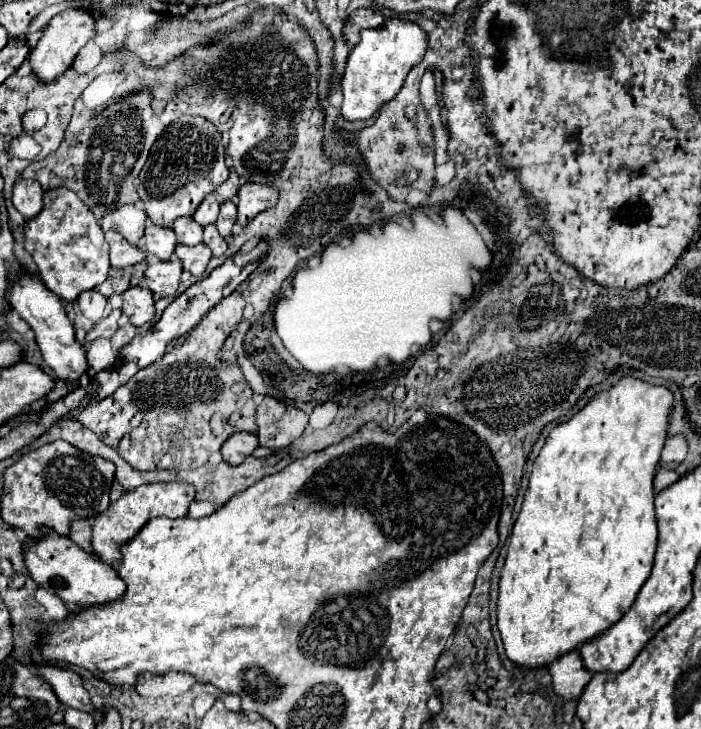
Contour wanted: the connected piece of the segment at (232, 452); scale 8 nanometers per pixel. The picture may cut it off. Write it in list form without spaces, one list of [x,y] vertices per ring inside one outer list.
[[[236,432],[232,434],[224,446],[222,446],[222,458],[224,462],[236,466],[240,464],[246,456],[252,454],[252,450],[258,446],[258,438],[254,434],[246,434],[246,432]]]

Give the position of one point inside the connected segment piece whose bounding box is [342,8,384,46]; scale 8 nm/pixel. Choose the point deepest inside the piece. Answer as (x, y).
(365, 17)

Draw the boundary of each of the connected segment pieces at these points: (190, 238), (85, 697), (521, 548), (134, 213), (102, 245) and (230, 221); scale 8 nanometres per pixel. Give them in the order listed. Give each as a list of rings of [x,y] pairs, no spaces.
[[[180,218],[174,222],[172,228],[174,228],[180,244],[194,246],[194,244],[202,242],[202,226],[198,226],[192,218]]]
[[[42,666],[40,668],[42,678],[52,686],[52,690],[56,692],[58,700],[68,706],[68,708],[76,708],[80,712],[94,712],[94,704],[90,700],[88,690],[82,686],[82,680],[78,674],[70,672],[70,670],[60,670],[60,668],[52,668],[52,666]]]
[[[624,376],[618,380],[618,384],[610,386],[608,390],[594,394],[590,398],[590,402],[578,414],[574,414],[570,420],[554,426],[554,430],[548,434],[546,444],[542,446],[538,458],[534,460],[528,492],[524,496],[522,510],[514,522],[514,530],[512,530],[512,536],[508,542],[506,564],[504,564],[502,576],[500,576],[498,628],[500,628],[500,636],[502,636],[508,658],[512,658],[512,662],[516,662],[518,666],[530,666],[530,668],[546,666],[554,658],[562,656],[564,652],[570,652],[570,650],[582,646],[582,642],[604,632],[630,608],[638,590],[650,576],[650,570],[654,564],[654,552],[656,552],[656,544],[658,544],[658,524],[656,524],[656,510],[654,510],[654,476],[656,476],[660,454],[662,454],[662,448],[664,448],[664,442],[668,436],[666,430],[668,430],[668,422],[670,422],[670,416],[674,410],[672,404],[674,404],[674,396],[666,386],[656,386],[656,384],[648,384],[648,382],[632,378],[632,376]]]
[[[124,204],[100,218],[104,230],[120,232],[130,244],[136,244],[144,234],[146,212],[138,204]]]
[[[20,178],[14,184],[12,204],[24,218],[30,218],[24,224],[24,246],[34,258],[44,286],[62,300],[74,302],[80,292],[92,290],[106,280],[110,268],[108,244],[98,220],[73,191],[64,187],[48,190],[44,194],[44,208],[42,194],[44,190],[36,180]]]
[[[224,202],[220,206],[220,214],[216,220],[216,228],[220,232],[220,236],[228,238],[232,234],[232,226],[236,222],[236,204],[234,202]]]

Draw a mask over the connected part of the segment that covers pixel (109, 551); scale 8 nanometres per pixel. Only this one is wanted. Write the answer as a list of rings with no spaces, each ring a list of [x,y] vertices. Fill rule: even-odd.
[[[154,482],[146,486],[138,486],[136,490],[126,492],[118,500],[114,500],[106,512],[98,514],[92,520],[92,552],[98,560],[106,564],[118,564],[120,560],[120,544],[128,542],[134,538],[134,534],[150,520],[156,516],[166,516],[166,518],[182,518],[188,512],[190,502],[194,500],[194,488],[184,482]]]

